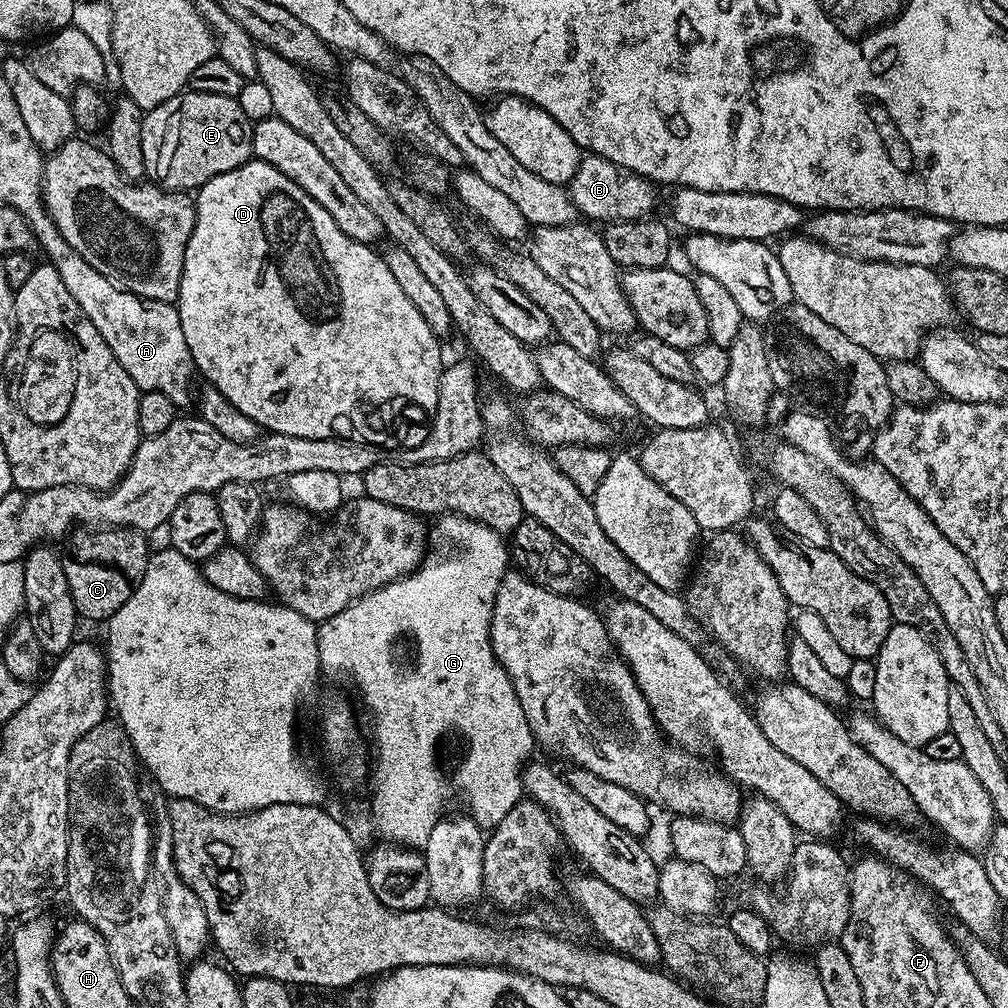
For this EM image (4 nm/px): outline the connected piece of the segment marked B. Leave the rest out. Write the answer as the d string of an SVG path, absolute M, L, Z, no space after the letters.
M585 155L568 183L569 200L581 214L600 220L638 220L643 219L654 200L649 192L651 183L641 176L623 172L616 164L601 156Z

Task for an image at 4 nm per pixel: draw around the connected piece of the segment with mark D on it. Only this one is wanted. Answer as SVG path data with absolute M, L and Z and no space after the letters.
M253 158L240 168L235 168L226 174L218 174L214 178L210 178L210 182L206 182L195 193L194 207L196 210L196 221L194 222L194 228L188 239L186 254L184 255L178 307L180 309L180 321L182 322L182 334L186 334L186 346L188 347L188 353L192 356L195 371L199 375L201 372L206 378L204 380L209 385L216 387L231 402L233 407L241 411L242 414L246 414L246 418L252 419L261 429L267 430L269 433L277 432L283 436L310 438L311 440L331 440L333 438L356 440L359 437L361 441L383 446L385 449L394 447L399 449L417 448L428 436L430 421L438 406L438 390L440 389L440 373L442 371L442 363L440 364L441 341L432 333L430 326L426 326L426 318L422 318L418 306L414 306L414 302L410 302L410 298L406 298L406 294L402 291L402 286L398 286L398 278L394 278L394 274L390 274L390 269L386 267L383 255L379 251L375 252L375 247L359 244L357 240L352 240L348 237L334 222L334 218L330 218L330 214L326 214L326 210L322 206L318 206L318 202L314 202L314 198L310 198L310 194L302 191L300 185L293 182L290 178L286 178L286 174L282 174L273 164L265 164L263 160Z

